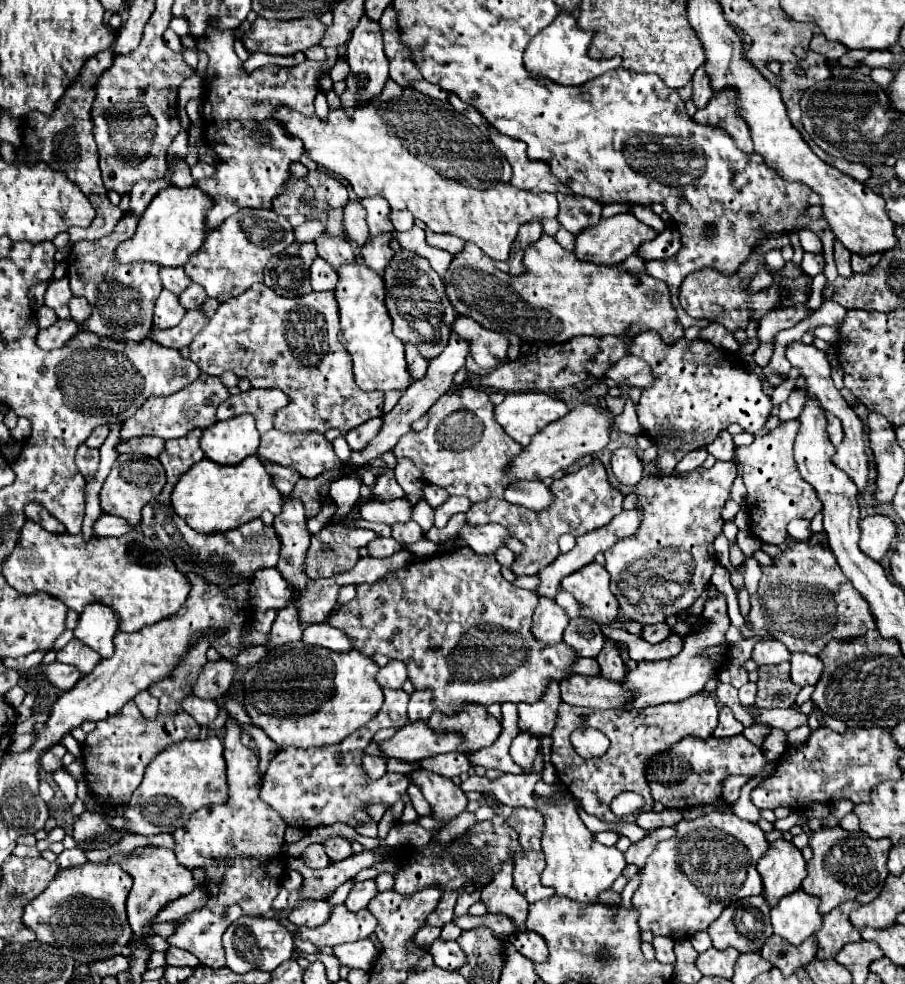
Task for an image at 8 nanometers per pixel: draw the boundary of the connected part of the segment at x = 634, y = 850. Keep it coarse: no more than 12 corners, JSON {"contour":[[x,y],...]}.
{"contour":[[671,827],[649,833],[625,851],[627,863],[645,865],[657,843],[673,837]]}

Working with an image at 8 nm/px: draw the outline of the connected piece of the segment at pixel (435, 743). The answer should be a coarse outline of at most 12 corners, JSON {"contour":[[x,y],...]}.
{"contour":[[409,721],[381,745],[387,757],[419,761],[457,751],[461,737]]}

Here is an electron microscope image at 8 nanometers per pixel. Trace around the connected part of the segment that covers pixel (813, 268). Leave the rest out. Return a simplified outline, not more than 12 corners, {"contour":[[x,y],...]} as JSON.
{"contour":[[805,253],[801,269],[815,277],[823,271],[825,259],[821,253]]}

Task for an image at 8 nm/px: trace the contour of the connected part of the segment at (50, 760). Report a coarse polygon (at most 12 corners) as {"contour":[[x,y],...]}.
{"contour":[[53,745],[41,755],[41,767],[47,773],[61,769],[67,753],[63,745]]}

